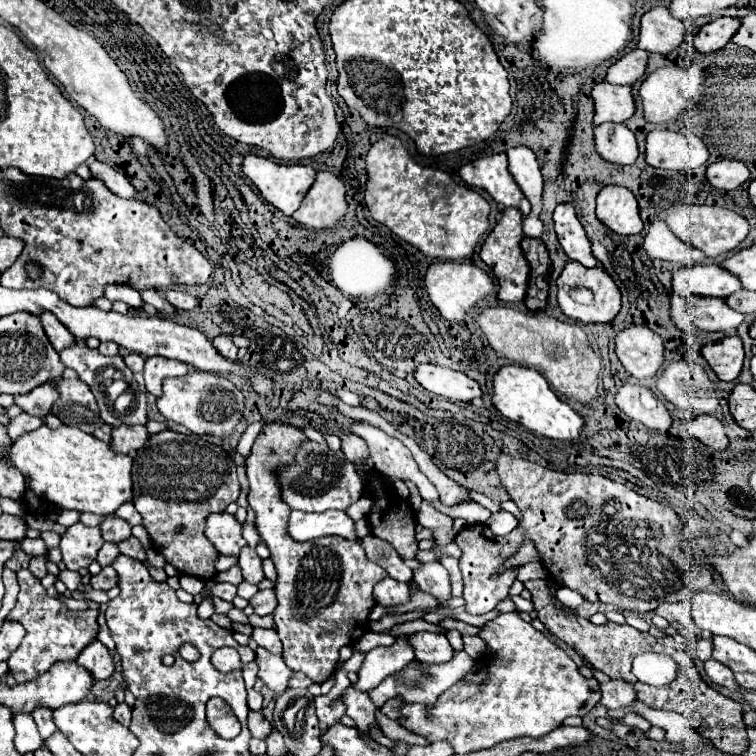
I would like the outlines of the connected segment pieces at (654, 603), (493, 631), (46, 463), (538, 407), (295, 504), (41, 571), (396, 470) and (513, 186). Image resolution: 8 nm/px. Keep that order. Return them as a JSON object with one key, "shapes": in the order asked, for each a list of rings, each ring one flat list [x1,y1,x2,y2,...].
{"shapes":[[[499,456,497,474,503,476,503,486,507,488,509,496,515,496,515,504,519,506,523,520,509,536,501,536,501,538,495,538,485,524,467,526,457,534,455,542,463,550,463,556,459,560,459,568,463,572,463,598,465,610,469,614,487,614,503,598,509,596,507,592,509,592,509,586,515,582,515,570,509,568,497,578,493,578,493,572,519,550,519,544,523,538,531,538,537,544,541,554,541,564,547,568,555,584,567,586,579,592,587,602,607,602,617,606,619,610,651,612,663,602,663,596,665,596,665,602,679,602,679,600,685,600,685,596,689,598,695,594,695,586,693,582,689,582,691,566,683,570,683,562,687,556,683,550,683,522,673,512,673,508,661,502,655,502,647,496,641,496,629,490,627,486,613,482,609,478,603,478,599,474,565,474,565,472,543,468,523,458]],[[499,614,485,622,479,636,487,644,483,656,487,678,473,684,457,682,439,696,429,714,423,704,405,704,399,708,403,728,429,742,447,740,455,754,467,754,513,738,541,738,559,728,567,716,587,716,601,700,599,682,583,678,569,654,523,622,519,614]],[[41,426,39,430,23,434,11,446,9,460,29,478,29,488,47,498,59,508,93,512,93,514,113,514,121,504,133,502,131,466,133,460,127,454,119,454,111,444,101,442,93,434,85,434,79,428,61,426,51,430]],[[517,364,499,368,493,376,493,406,505,418,553,440,575,440,581,436,583,430,583,418,567,402,561,402,555,396,547,380,535,368,525,368]],[[307,440,307,444,299,448,299,452,295,454,295,464,285,464,275,474,279,476,283,502,295,510,303,512,325,512,329,508,345,510,363,496,363,484,351,462,343,456,343,452,319,450,319,444,313,440]],[[37,556,37,558,31,558,31,564,29,564,29,570,41,580,43,576,47,576,47,568,45,568,45,556]],[[365,422,353,424,349,428,349,432,359,434,367,442,369,456,371,456,377,472,381,472,383,476,389,476,389,478,411,480,419,488,423,500,439,502,439,494,437,494,435,486,425,478,425,474,421,474,409,448,401,440,397,440,397,438,385,434,383,430,375,428,371,424,365,424]],[[495,154,487,158,479,158,475,162,469,162,461,166,459,170,461,180,467,186,487,190,489,196,503,206,513,206,521,210,523,216,529,214,529,200,513,180,513,176,507,170,507,156]]]}

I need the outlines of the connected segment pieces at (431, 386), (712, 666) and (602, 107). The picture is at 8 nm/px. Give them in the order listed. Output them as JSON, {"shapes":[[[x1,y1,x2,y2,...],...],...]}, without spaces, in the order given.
{"shapes":[[[419,364,415,368,415,380,425,390,449,400,469,402,471,398,481,398,481,388,473,378,437,364]],[[713,658,707,660,707,662,705,662,705,672,707,672,707,676,709,676,709,680,711,680,713,684,725,686,725,688,731,688,731,690,737,688,737,684,735,684,735,680,733,680,733,672,731,672,727,666,719,664,717,660,713,660]],[[599,82,591,90,591,98,595,102,595,118,593,118,595,126,605,124,605,122,621,124,629,120,635,112,631,86]]]}

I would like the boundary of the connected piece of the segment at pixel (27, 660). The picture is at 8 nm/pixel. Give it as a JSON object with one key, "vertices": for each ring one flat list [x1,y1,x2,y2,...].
{"vertices":[[19,570,17,572,19,580,19,596,15,608,9,612,7,620,9,622,21,622,21,626,27,630,23,642,19,648,9,656,9,672,17,682,33,680,39,674,47,672,55,662,63,662,65,658,75,660,79,652,95,640,97,636,97,610,85,610,85,612,73,612,69,610,63,602,47,596,45,588,41,582,29,572,29,570]]}

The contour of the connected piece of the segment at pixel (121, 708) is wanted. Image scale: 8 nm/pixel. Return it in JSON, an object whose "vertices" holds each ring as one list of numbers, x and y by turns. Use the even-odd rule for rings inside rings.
{"vertices":[[125,702,115,706,115,720,119,724,123,724,123,726,129,726,129,722,131,722,131,708]]}

